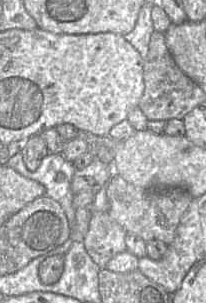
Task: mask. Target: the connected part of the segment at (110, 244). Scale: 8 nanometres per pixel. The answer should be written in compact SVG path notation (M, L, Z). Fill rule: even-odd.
M94 211L84 245L92 260L100 268L106 268L115 255L127 251L126 235L125 228L107 212Z

